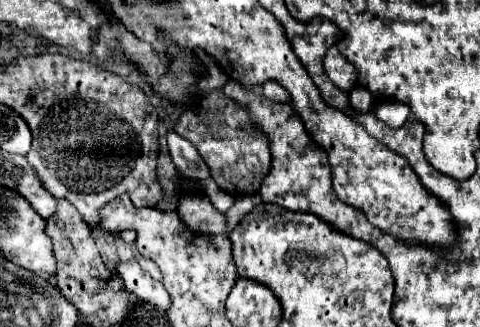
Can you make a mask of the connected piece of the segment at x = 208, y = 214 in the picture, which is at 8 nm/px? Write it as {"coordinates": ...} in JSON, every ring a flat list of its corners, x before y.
{"coordinates":[[183,194,177,208,181,220,187,228,201,234,225,234,227,232,227,216,219,212,205,196]]}

